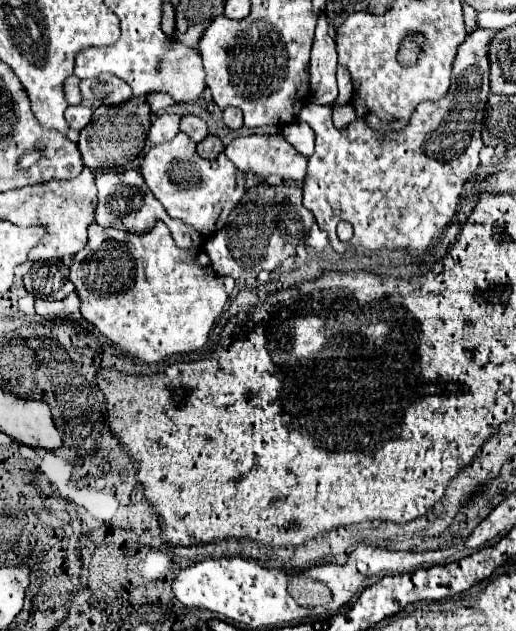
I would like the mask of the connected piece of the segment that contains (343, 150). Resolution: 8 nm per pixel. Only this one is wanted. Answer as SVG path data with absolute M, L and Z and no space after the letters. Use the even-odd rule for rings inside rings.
M477 28L473 34L465 38L465 42L459 48L451 88L445 98L437 102L421 102L411 116L411 122L405 130L397 134L379 136L375 134L367 122L355 120L351 128L337 130L331 120L331 106L319 106L319 104L307 104L299 112L299 120L307 122L315 130L315 152L309 158L307 178L303 182L303 206L307 206L319 228L327 232L329 242L335 252L345 254L349 250L403 250L409 252L415 260L421 260L431 246L441 238L445 226L451 222L457 202L461 198L465 182L473 176L473 172L479 166L479 150L483 146L481 142L481 130L483 130L483 112L489 98L489 44L497 30L483 30ZM341 220L347 220L353 224L353 238L343 244L335 228Z

